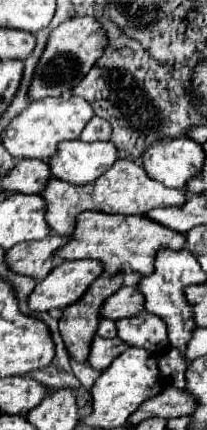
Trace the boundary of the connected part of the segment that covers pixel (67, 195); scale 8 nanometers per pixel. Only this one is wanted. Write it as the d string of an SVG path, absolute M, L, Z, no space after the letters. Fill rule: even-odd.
M116 160L110 170L106 170L94 184L86 186L70 186L68 182L58 182L58 178L50 178L40 196L46 200L46 222L50 230L62 236L70 236L74 232L76 216L84 210L96 210L104 214L146 214L152 208L160 206L182 206L186 202L186 194L176 188L166 188L160 182L154 182L146 176L140 164L132 160Z

